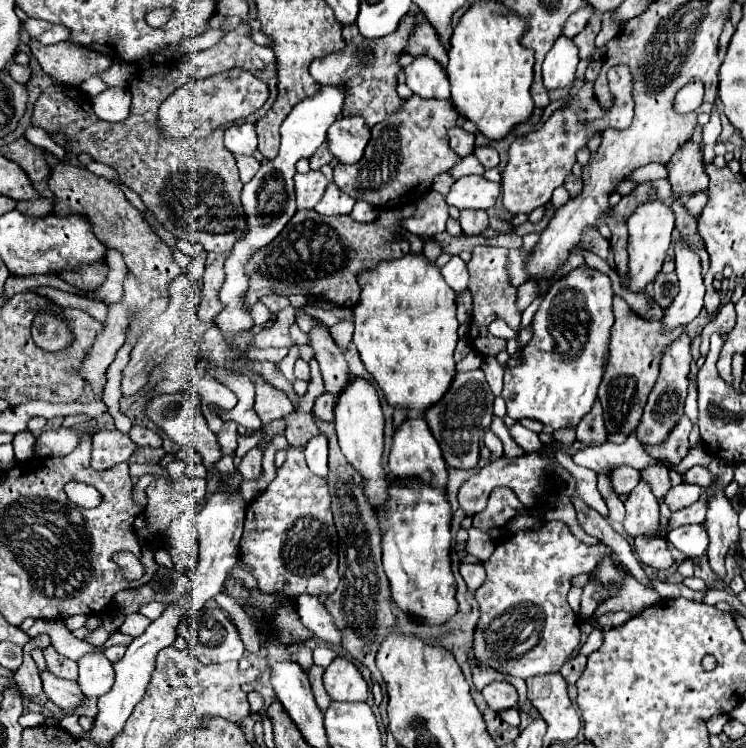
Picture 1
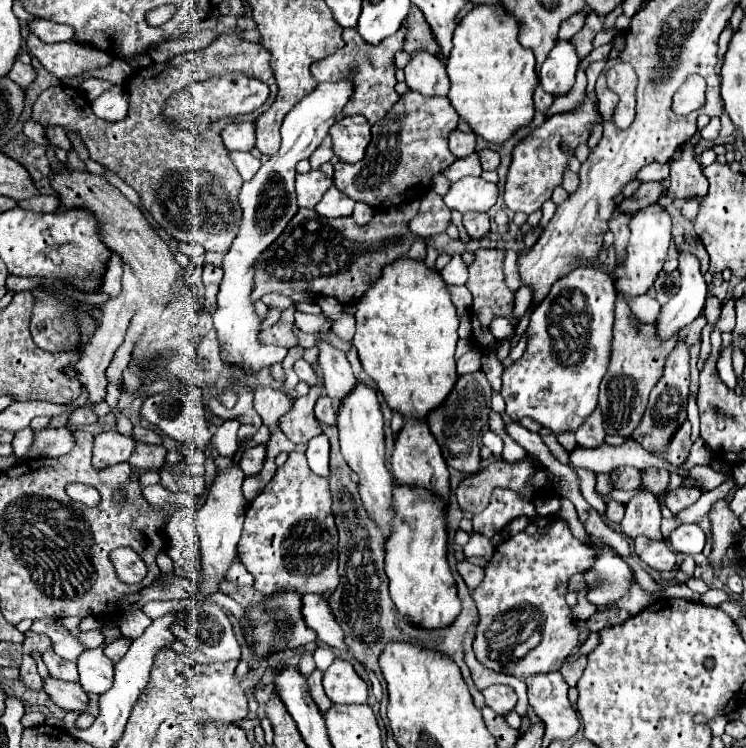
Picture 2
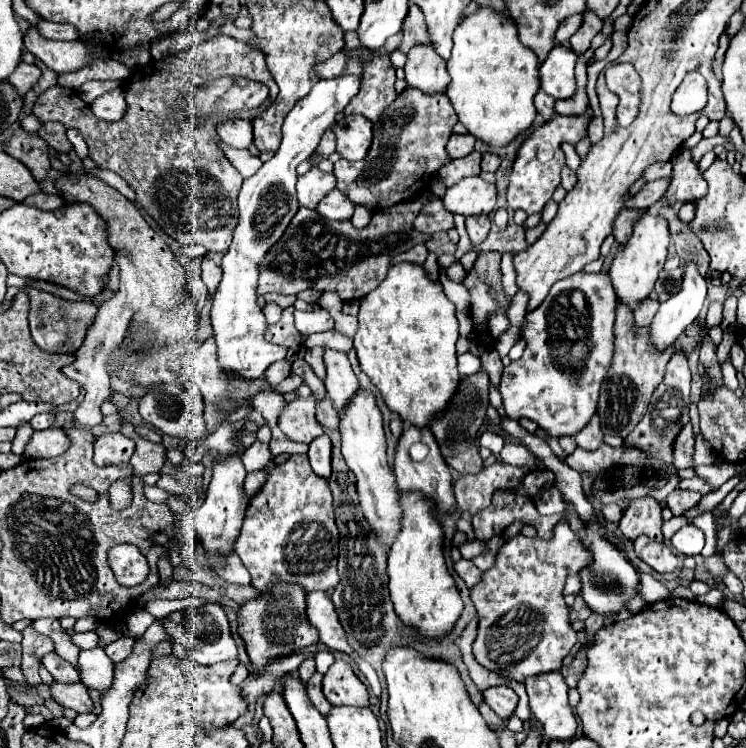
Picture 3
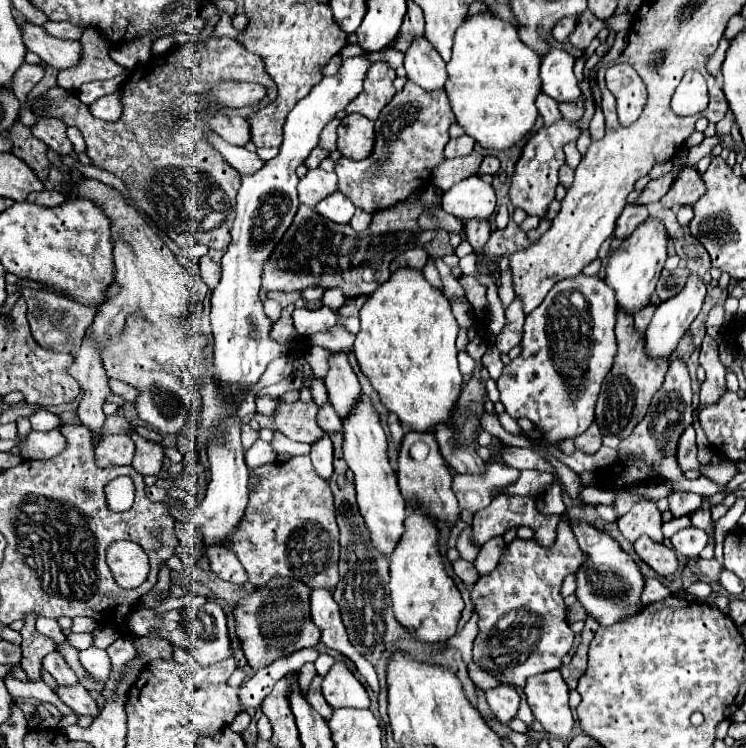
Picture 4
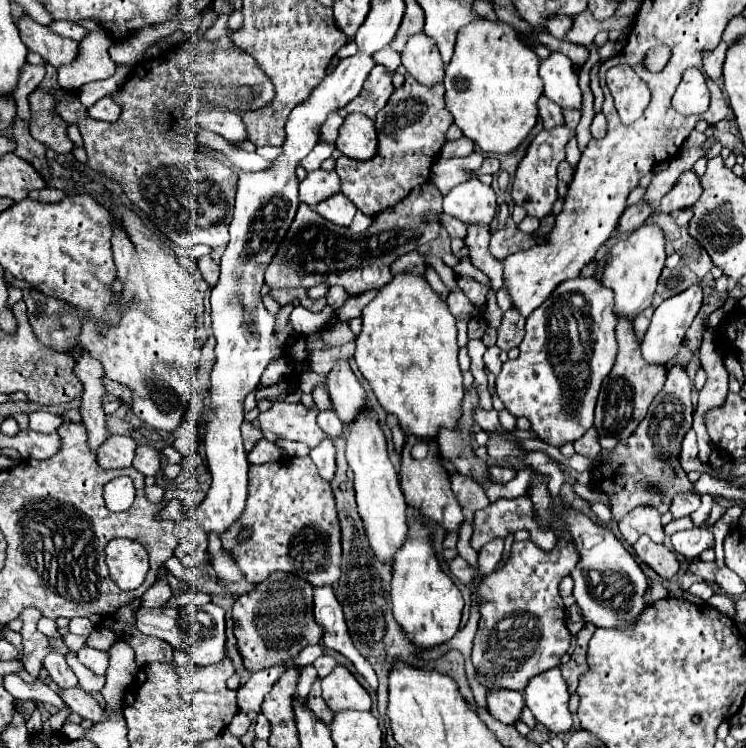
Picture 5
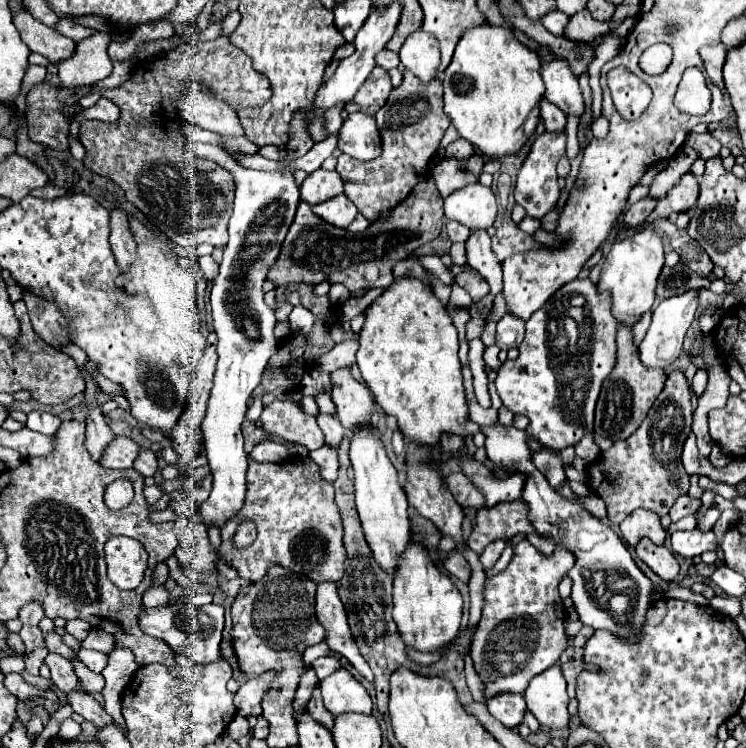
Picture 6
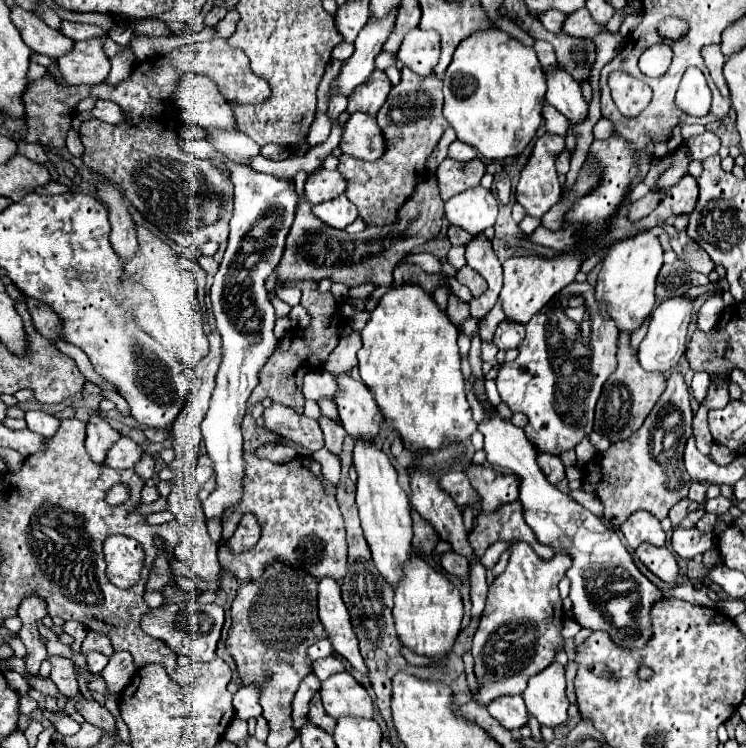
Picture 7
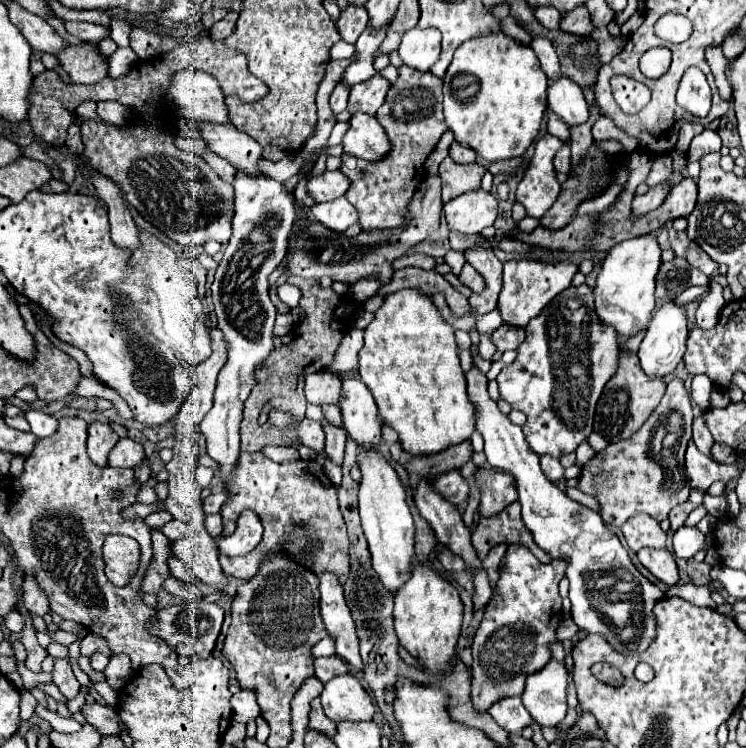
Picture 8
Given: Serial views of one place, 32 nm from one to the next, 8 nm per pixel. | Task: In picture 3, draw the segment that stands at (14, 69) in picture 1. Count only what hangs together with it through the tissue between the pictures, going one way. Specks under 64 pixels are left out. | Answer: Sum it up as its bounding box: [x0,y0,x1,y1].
[10,62,40,96]

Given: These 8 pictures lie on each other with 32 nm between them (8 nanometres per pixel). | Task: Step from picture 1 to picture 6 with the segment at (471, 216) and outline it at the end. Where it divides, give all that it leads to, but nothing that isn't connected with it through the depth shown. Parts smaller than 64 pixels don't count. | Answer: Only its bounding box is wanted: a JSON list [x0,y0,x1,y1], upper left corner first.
[466,230,502,314]

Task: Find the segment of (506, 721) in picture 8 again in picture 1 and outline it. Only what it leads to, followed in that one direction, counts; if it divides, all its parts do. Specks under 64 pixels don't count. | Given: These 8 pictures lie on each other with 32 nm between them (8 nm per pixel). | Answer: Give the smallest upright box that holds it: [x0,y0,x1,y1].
[482,680,518,712]

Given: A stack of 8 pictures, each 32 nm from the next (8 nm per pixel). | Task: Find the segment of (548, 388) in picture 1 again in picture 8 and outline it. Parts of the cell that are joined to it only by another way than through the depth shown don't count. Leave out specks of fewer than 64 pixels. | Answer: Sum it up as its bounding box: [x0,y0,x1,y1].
[496,284,618,458]

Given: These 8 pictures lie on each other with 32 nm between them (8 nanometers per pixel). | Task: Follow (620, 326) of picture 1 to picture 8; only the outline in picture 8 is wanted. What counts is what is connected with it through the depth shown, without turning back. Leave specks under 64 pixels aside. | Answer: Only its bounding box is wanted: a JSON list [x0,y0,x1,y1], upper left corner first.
[594,350,666,442]

